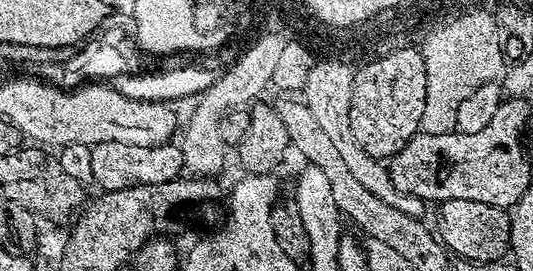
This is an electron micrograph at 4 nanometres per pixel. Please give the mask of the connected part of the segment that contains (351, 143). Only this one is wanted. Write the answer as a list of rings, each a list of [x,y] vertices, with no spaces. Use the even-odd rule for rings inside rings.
[[[323,62],[313,68],[308,85],[304,89],[304,102],[316,113],[316,121],[324,128],[324,133],[336,141],[336,149],[340,149],[340,157],[348,165],[352,172],[352,177],[372,193],[384,205],[392,205],[392,209],[400,209],[400,213],[422,217],[428,211],[427,204],[422,200],[406,195],[390,180],[390,172],[387,164],[381,159],[373,159],[356,141],[352,133],[352,117],[350,116],[350,106],[352,105],[352,95],[354,93],[354,73],[355,68],[348,64]],[[324,64],[324,65],[323,65]]]

